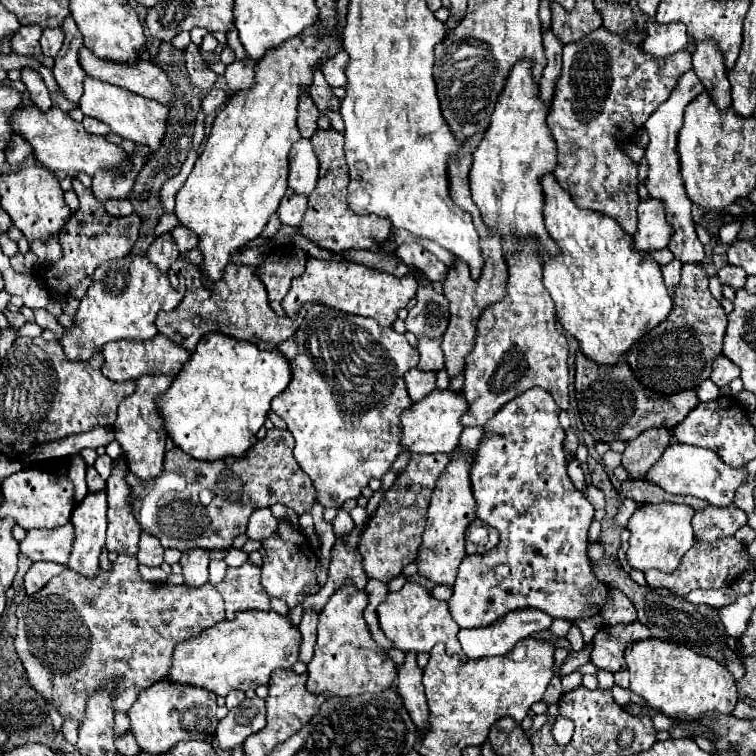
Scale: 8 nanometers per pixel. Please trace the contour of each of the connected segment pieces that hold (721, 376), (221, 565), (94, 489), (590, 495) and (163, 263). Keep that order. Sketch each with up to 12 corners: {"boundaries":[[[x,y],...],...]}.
{"boundaries":[[[724,355],[712,363],[710,379],[718,385],[730,385],[740,369]],[[210,561],[210,583],[224,579],[226,561]],[[88,467],[88,491],[106,489],[104,479],[94,467]],[[588,485],[584,497],[595,510],[604,509],[605,496],[598,487]],[[168,235],[156,239],[146,257],[168,273],[180,251]]]}

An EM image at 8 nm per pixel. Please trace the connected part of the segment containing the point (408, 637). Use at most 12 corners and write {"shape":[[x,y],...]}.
{"shape":[[420,583],[376,609],[394,649],[428,653],[438,641],[466,661],[448,603]]}

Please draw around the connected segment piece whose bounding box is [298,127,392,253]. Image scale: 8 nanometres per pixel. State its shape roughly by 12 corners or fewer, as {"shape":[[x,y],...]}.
{"shape":[[318,129],[320,179],[300,233],[330,251],[382,247],[388,219],[352,215],[344,135]]}

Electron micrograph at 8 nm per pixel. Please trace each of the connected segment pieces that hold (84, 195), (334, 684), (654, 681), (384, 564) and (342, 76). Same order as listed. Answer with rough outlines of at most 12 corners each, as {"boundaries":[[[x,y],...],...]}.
{"boundaries":[[[74,179],[80,207],[60,231],[64,257],[44,285],[82,299],[92,273],[126,257],[140,217],[112,217]],[[336,591],[318,621],[306,689],[356,697],[396,667],[362,617],[366,591]],[[628,645],[630,689],[666,717],[732,715],[732,673],[684,645]],[[448,453],[412,455],[358,543],[368,579],[416,559]],[[340,49],[324,63],[330,87],[346,85],[348,53]]]}

